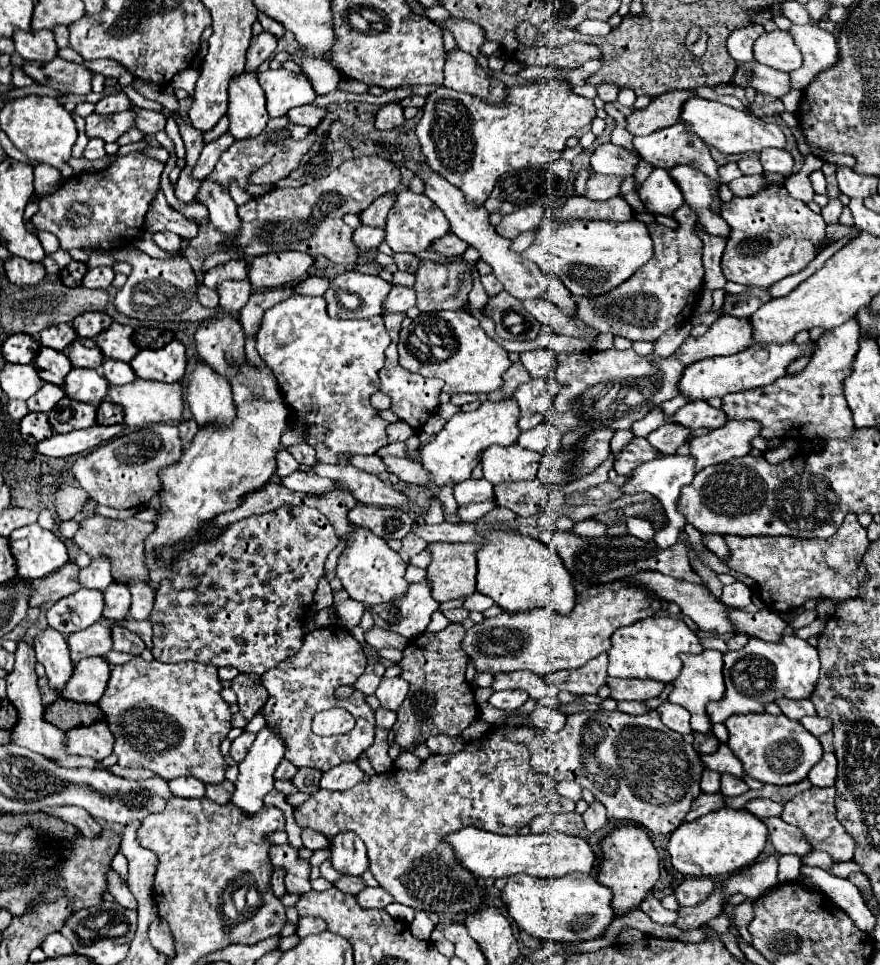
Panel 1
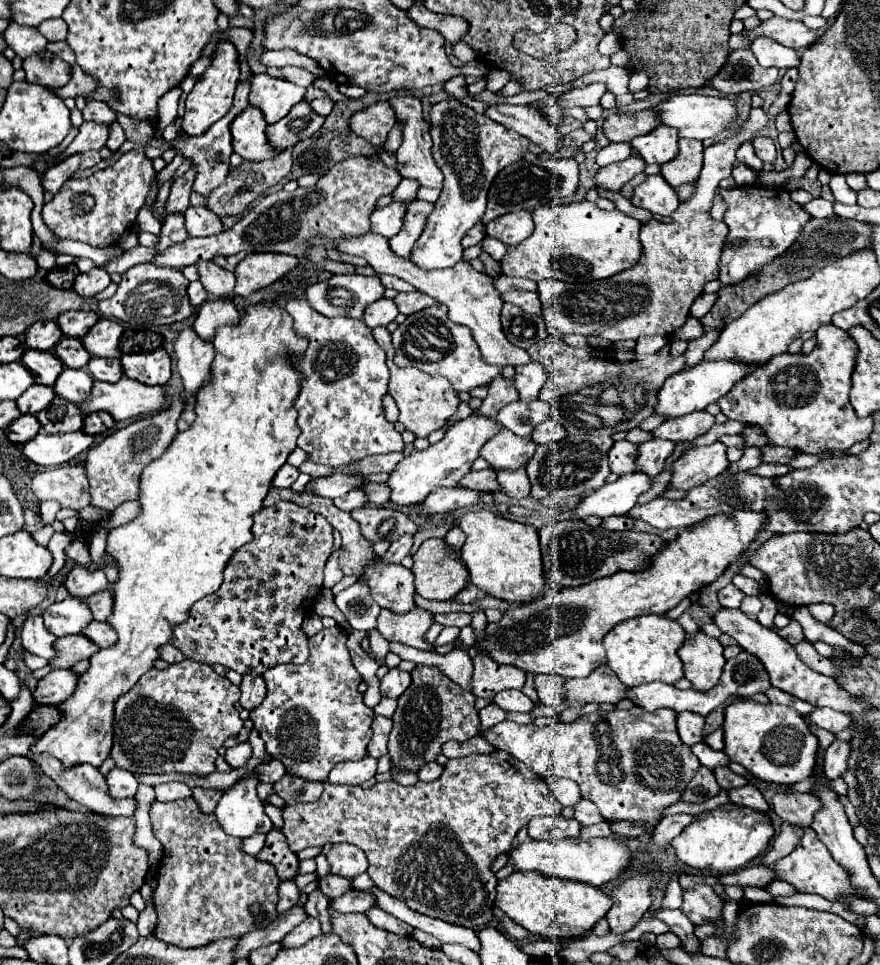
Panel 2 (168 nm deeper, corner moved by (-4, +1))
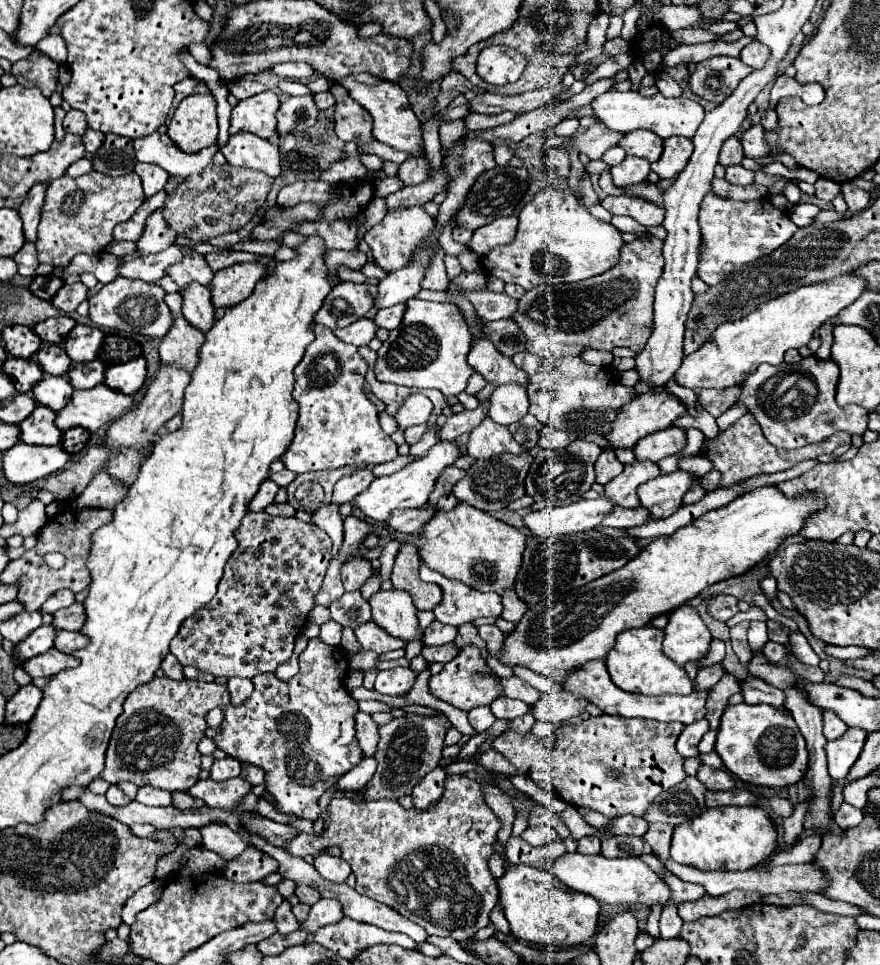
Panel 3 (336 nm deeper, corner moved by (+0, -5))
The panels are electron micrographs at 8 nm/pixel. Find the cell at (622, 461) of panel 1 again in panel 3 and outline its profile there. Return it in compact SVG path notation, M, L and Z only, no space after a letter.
M602 450L602 454L594 462L594 470L596 470L596 482L604 486L612 478L616 478L624 470L624 466L616 460L616 454L612 450Z

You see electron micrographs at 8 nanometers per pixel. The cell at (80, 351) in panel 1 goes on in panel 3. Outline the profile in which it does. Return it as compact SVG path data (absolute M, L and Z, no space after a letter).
M42 344L34 360L40 364L40 368L52 376L64 376L66 370L72 366L70 358L66 358L64 350L58 344Z

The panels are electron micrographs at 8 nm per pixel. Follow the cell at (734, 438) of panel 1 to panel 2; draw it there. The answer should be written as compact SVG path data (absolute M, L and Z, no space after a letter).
M714 442L710 446L694 446L674 462L670 486L690 490L724 472L728 464L726 446L722 442Z

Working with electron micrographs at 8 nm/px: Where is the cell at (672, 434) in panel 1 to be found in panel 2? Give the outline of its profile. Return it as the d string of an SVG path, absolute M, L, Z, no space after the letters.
M652 438L652 440L644 442L644 444L640 444L638 470L650 472L650 476L658 476L662 472L664 460L672 454L674 446L676 446L674 442L660 440L660 438Z

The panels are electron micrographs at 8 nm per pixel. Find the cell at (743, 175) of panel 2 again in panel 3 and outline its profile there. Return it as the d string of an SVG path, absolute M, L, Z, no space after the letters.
M728 166L726 168L726 180L730 184L738 184L738 186L746 186L754 182L754 172L746 170L744 166Z

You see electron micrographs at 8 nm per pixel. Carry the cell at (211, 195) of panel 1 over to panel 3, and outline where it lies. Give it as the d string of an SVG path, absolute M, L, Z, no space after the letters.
M160 132L136 138L134 148L136 148L138 162L158 164L170 176L180 176L180 178L186 178L186 176L210 166L212 156L218 150L218 146L214 144L208 150L202 150L198 154L186 154L186 152L178 150L166 134L160 134Z

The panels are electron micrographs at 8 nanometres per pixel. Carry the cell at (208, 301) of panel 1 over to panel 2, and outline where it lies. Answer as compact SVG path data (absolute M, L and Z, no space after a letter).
M198 280L198 282L190 282L190 286L188 286L188 296L190 296L190 304L194 306L194 310L198 310L198 308L208 300L208 292L206 292L206 288L200 284L200 280Z

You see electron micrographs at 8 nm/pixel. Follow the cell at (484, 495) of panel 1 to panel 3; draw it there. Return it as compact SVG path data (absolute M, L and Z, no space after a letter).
M426 504L422 508L414 508L414 510L394 510L390 514L390 518L386 520L386 526L400 534L414 534L414 532L422 530L422 526L432 516L432 512L434 512L434 508L430 504Z

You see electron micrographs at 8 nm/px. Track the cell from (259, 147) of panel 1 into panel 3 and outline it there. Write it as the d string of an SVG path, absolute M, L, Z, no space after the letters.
M306 94L282 100L276 118L278 118L278 134L288 134L292 130L308 130L310 126L314 126L318 118L314 96Z

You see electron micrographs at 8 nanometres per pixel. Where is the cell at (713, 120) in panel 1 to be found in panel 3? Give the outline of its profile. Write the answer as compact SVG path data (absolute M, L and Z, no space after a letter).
M608 90L602 96L592 100L592 110L594 116L608 126L610 130L616 132L630 132L630 130L652 130L660 138L670 138L670 136L686 136L692 138L694 132L698 130L698 124L704 118L704 108L696 100L688 100L684 96L680 98L664 98L662 94L654 94L650 98L642 96L638 90L628 90L628 92L618 92L618 90Z

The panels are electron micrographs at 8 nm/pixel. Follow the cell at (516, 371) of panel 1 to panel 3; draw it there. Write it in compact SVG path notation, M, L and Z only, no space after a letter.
M484 402L476 410L464 410L460 414L450 416L446 420L446 424L438 432L440 440L454 440L454 438L458 438L462 434L468 434L478 422L482 422L482 418L486 416L486 410L488 410L488 402Z

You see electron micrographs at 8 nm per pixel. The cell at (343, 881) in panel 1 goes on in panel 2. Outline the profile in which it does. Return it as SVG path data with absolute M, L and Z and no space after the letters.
M326 876L320 878L320 890L328 896L328 898L340 898L344 896L348 890L352 890L352 880L344 878L344 876Z

